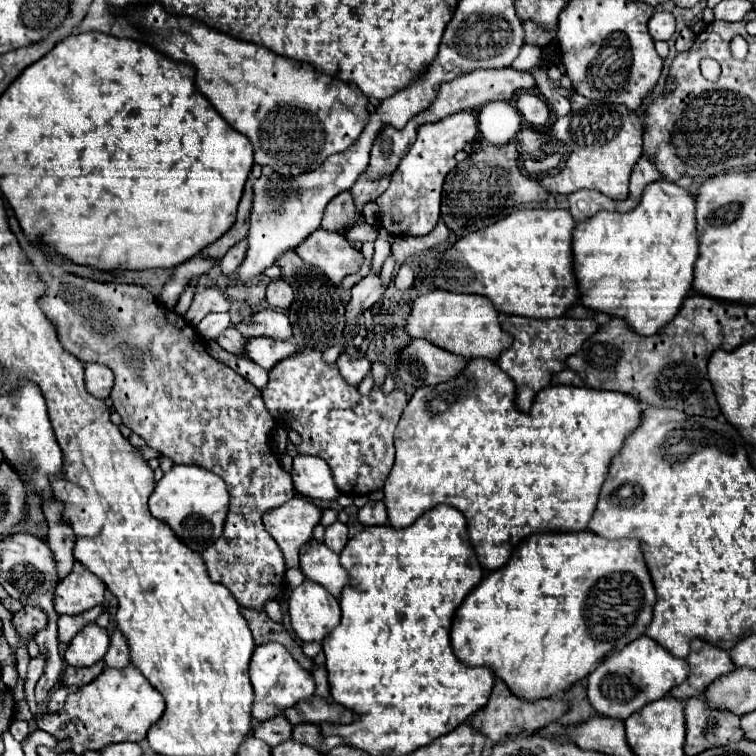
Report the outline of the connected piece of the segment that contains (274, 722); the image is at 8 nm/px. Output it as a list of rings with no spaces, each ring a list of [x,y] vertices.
[[[277,715],[275,719],[267,719],[257,729],[253,729],[253,737],[263,739],[271,747],[291,739],[291,735],[293,735],[293,725],[287,721],[285,715]]]

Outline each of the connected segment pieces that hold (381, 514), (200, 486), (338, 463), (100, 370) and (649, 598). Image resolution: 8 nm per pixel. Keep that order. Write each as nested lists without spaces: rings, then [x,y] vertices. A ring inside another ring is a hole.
[[[367,501],[365,507],[359,509],[359,521],[363,525],[385,525],[387,523],[385,501]]]
[[[173,465],[149,497],[151,515],[167,523],[177,535],[177,539],[197,553],[205,551],[211,543],[221,537],[227,509],[229,493],[223,479],[195,465]]]
[[[303,349],[303,355],[285,359],[269,371],[269,383],[261,395],[275,419],[283,411],[293,413],[289,427],[303,439],[297,451],[325,459],[341,493],[365,495],[383,487],[395,461],[393,433],[407,405],[403,389],[395,389],[389,395],[373,389],[367,397],[361,397],[357,395],[357,387],[343,381],[337,365],[323,361],[321,351]]]
[[[87,363],[85,365],[85,387],[93,397],[107,399],[111,387],[113,387],[111,369],[103,367],[99,363]]]
[[[547,531],[547,533],[533,533],[531,537],[527,537],[519,547],[515,547],[511,559],[501,567],[491,571],[481,583],[479,587],[475,587],[471,591],[471,595],[467,595],[467,599],[459,605],[455,619],[453,619],[453,627],[451,627],[451,645],[455,649],[455,655],[467,663],[467,665],[491,665],[491,669],[495,671],[497,677],[501,677],[509,689],[513,693],[517,693],[521,699],[527,701],[535,701],[535,699],[545,699],[545,697],[555,697],[561,695],[563,691],[567,691],[575,681],[587,677],[591,671],[595,671],[597,663],[601,663],[607,655],[611,655],[611,651],[619,651],[621,647],[625,647],[627,643],[635,641],[637,637],[641,637],[645,633],[645,629],[649,627],[651,619],[653,619],[653,607],[655,607],[655,587],[641,551],[641,543],[637,539],[605,539],[599,537],[591,531]]]

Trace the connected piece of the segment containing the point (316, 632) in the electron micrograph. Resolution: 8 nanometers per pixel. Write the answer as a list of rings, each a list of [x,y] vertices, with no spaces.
[[[305,579],[289,597],[291,627],[301,641],[323,641],[341,621],[339,601],[321,585]]]

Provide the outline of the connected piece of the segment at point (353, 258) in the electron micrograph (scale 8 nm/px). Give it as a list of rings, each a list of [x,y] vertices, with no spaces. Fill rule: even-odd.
[[[323,229],[315,231],[315,235],[309,235],[307,243],[295,251],[303,261],[321,269],[335,287],[339,287],[347,275],[357,273],[363,265],[361,251],[357,251],[341,233]]]

